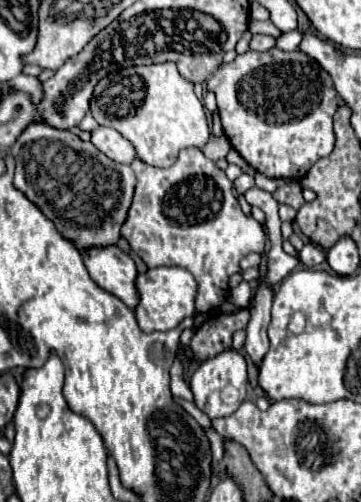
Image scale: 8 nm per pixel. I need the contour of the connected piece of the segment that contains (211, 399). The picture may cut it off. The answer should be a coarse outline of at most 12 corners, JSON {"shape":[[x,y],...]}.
{"shape":[[235,349],[207,359],[189,387],[211,419],[245,399],[247,363]]}

